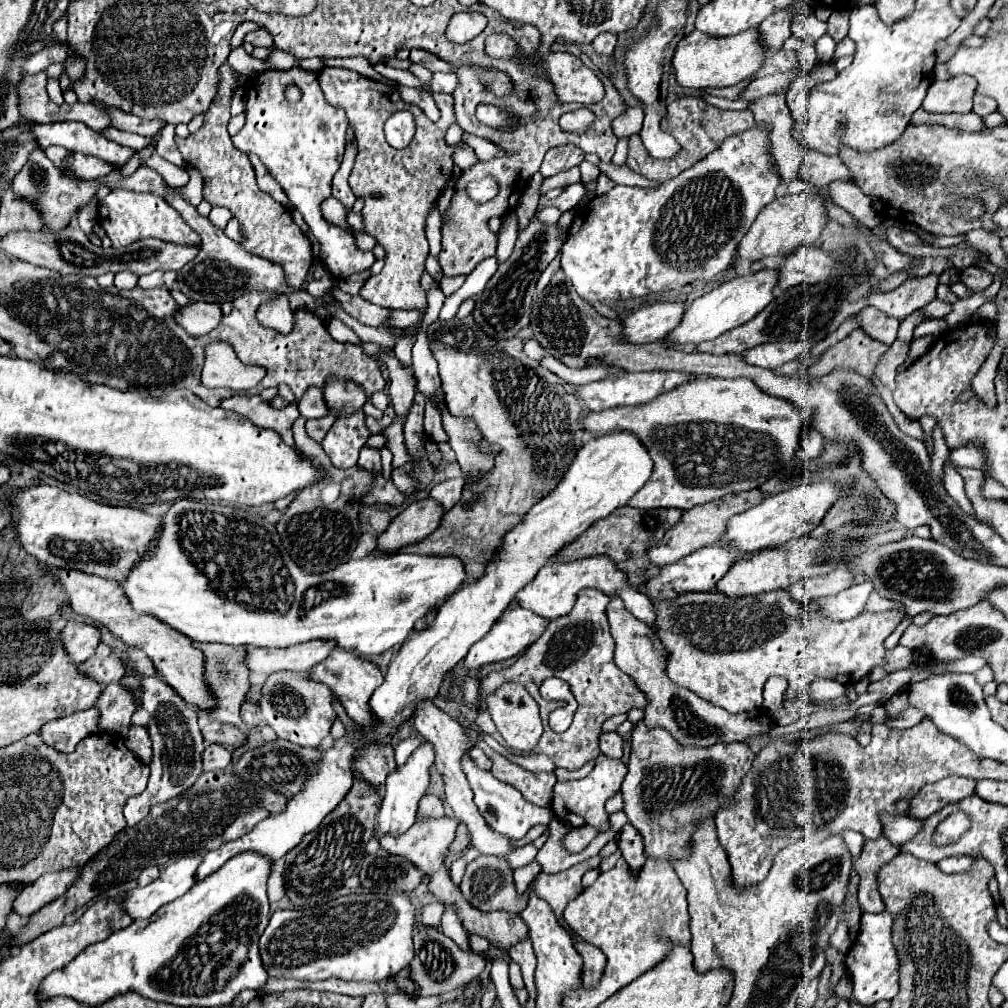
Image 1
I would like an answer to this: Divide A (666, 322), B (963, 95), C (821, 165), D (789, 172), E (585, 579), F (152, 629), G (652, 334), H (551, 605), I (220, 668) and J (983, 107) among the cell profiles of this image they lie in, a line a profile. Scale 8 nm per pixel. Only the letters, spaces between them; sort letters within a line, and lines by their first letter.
A G
B
C
D
E H
F
I
J

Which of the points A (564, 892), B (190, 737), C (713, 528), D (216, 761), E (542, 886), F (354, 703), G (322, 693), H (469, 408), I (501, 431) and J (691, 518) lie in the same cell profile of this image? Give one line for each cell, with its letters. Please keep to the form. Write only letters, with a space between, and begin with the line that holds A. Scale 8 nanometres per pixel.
A E
B
C J
D
F
G
H I

